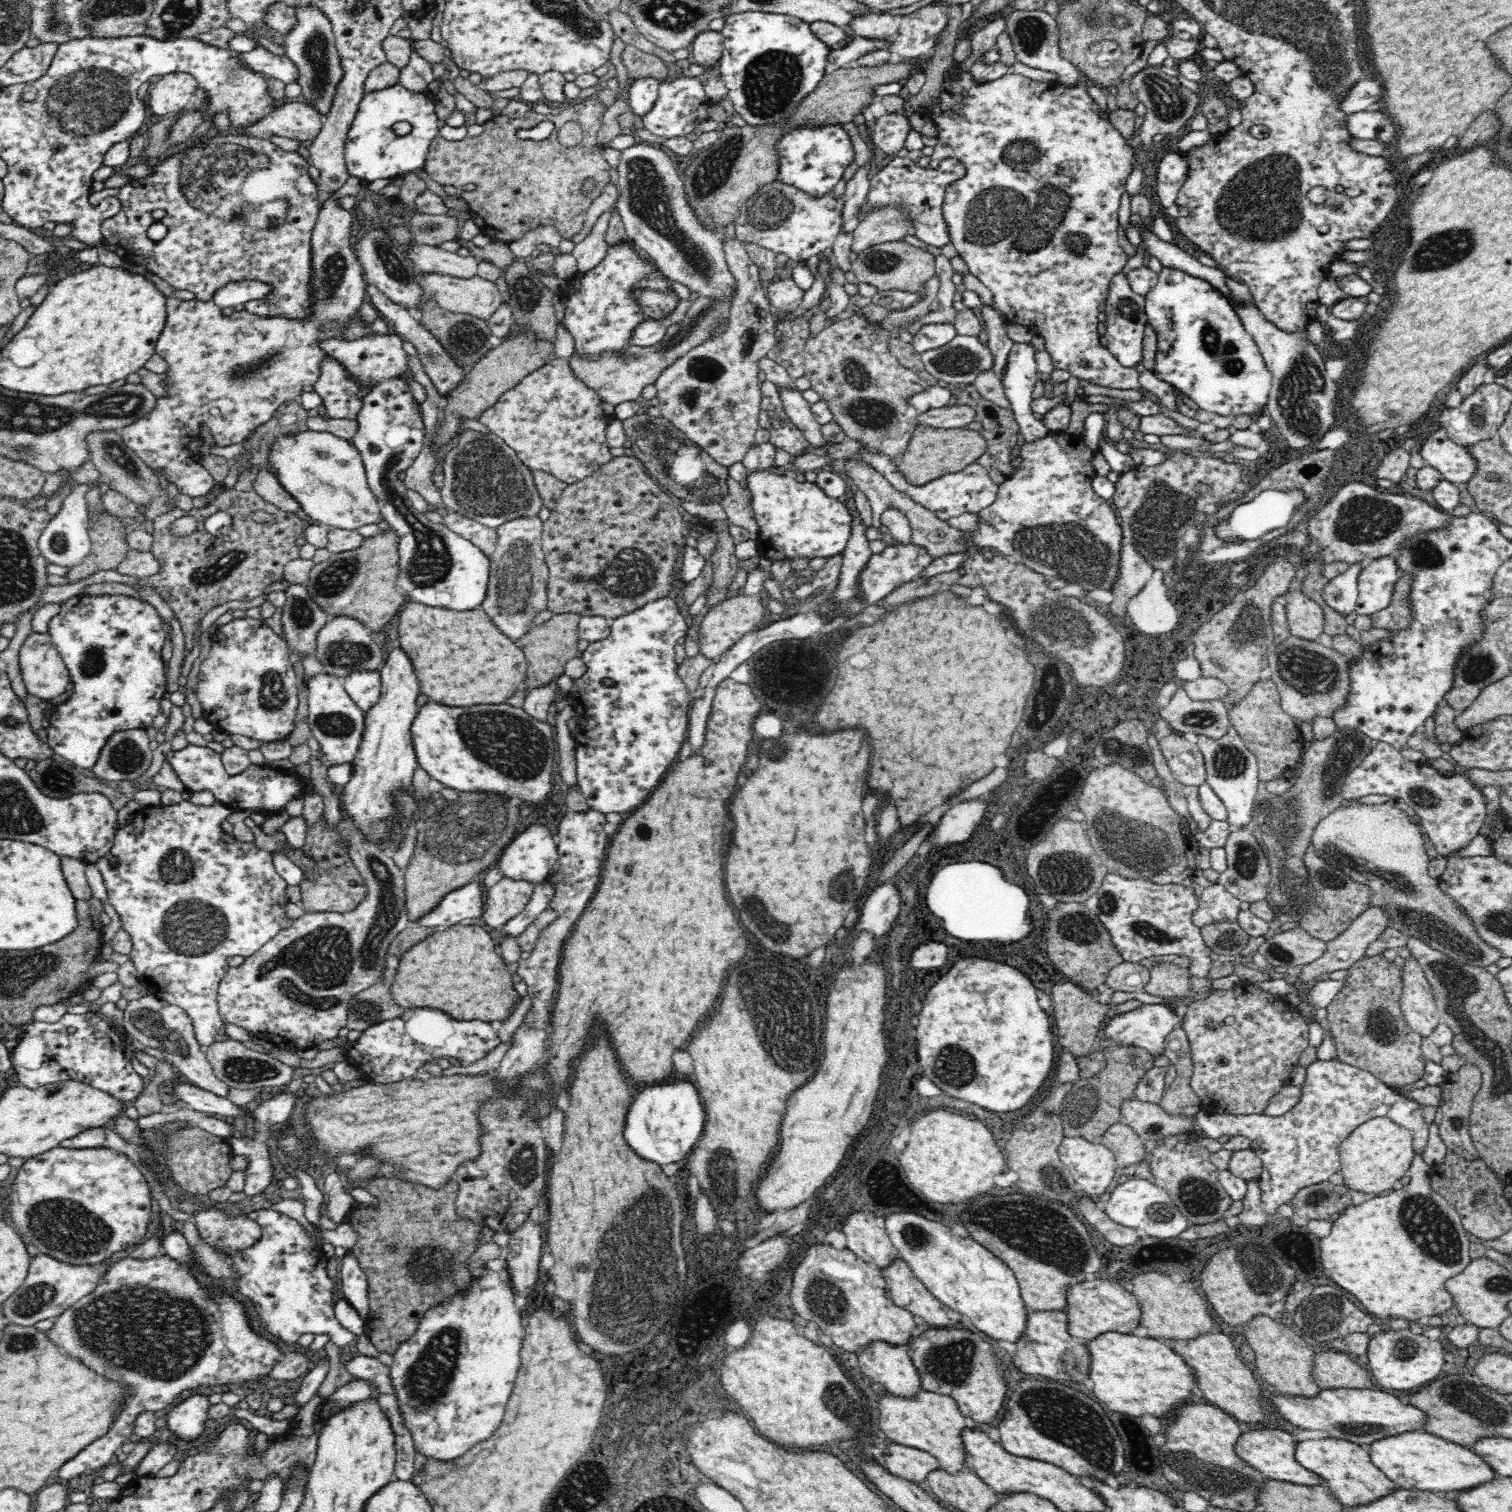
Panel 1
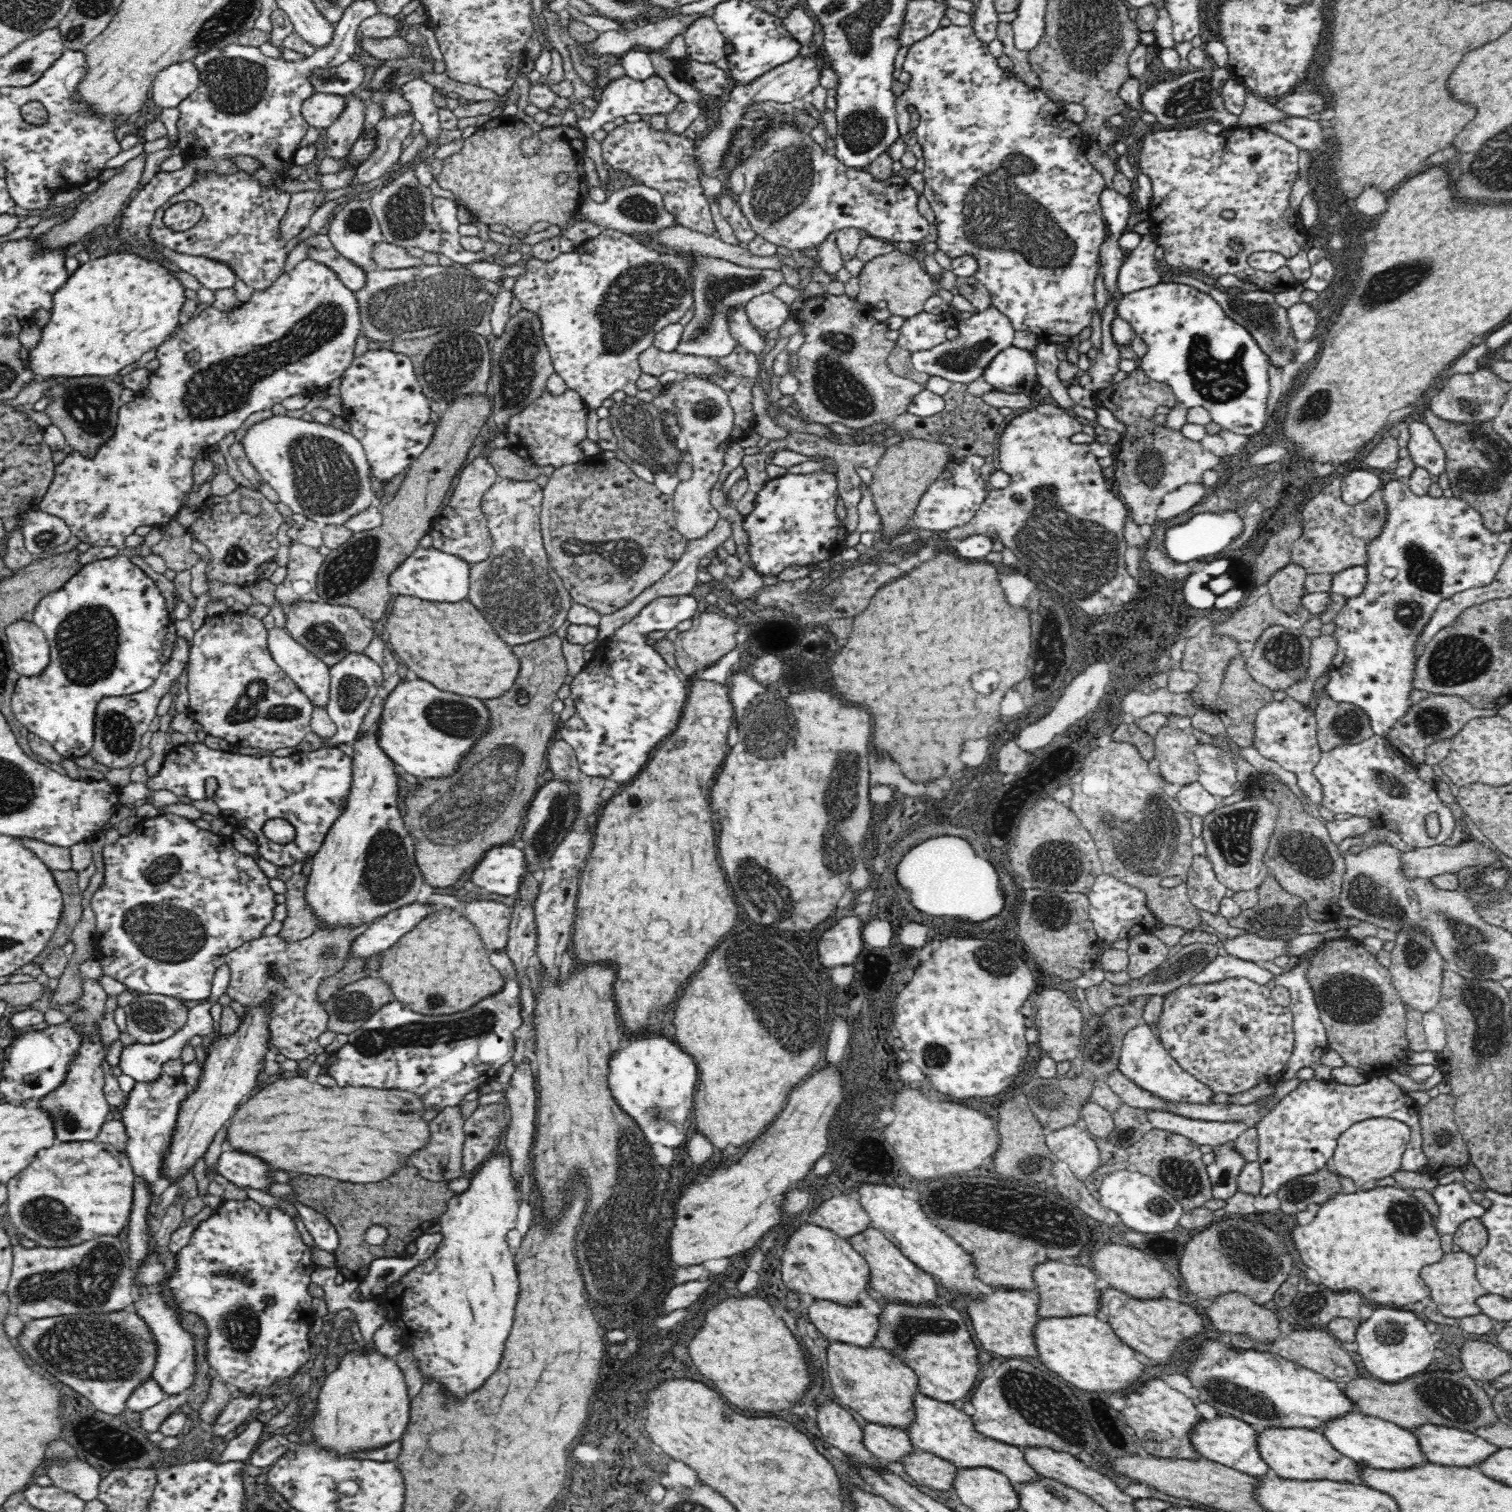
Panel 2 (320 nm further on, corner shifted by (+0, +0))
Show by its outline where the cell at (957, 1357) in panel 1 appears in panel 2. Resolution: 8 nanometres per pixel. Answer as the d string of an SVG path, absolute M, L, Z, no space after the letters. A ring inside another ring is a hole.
M886 1304L878 1317L880 1330L876 1346L889 1352L892 1356L907 1364L918 1375L920 1392L938 1402L960 1402L964 1398L970 1398L974 1386L976 1386L976 1346L970 1342L968 1330L960 1328L960 1312L952 1310L952 1307L944 1305L944 1308L928 1306L928 1308L912 1308L908 1304Z

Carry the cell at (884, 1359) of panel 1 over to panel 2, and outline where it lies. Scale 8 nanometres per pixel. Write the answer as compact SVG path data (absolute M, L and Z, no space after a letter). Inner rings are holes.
M812 1300L803 1308L806 1316L830 1342L858 1348L870 1348L877 1344L880 1321L863 1305L848 1308L827 1300Z

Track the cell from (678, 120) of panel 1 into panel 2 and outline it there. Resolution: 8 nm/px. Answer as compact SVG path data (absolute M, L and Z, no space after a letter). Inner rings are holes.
M656 75L644 83L638 83L636 80L632 81L630 77L623 76L612 80L604 88L597 109L585 119L579 119L577 127L586 137L592 137L592 133L595 130L598 130L600 126L604 126L606 122L612 122L614 118L630 116L630 114L640 114L644 119L658 116L658 114L660 116L670 116L670 112L676 110L680 102L683 102L683 99L678 97L674 92L671 92L668 89L667 83Z

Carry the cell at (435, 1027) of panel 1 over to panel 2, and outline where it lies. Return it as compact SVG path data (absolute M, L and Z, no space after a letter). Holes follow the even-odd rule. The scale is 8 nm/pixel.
M506 948L498 949L497 951L490 952L490 962L502 972L502 976L506 978L506 986L500 994L492 996L492 1000L484 1000L484 1004L478 1004L476 1008L470 1008L466 1012L456 1012L456 1014L448 1014L442 1016L436 1015L426 1015L419 1013L418 1011L413 1011L406 1006L403 1002L395 1001L385 1006L382 1006L376 1014L373 1014L368 1018L366 1022L363 1022L355 1032L348 1035L348 1043L339 1048L334 1053L331 1053L330 1058L328 1058L328 1068L326 1072L336 1079L336 1082L341 1087L366 1087L366 1088L398 1088L398 1089L410 1089L410 1091L418 1093L422 1100L424 1100L425 1108L427 1110L442 1110L446 1107L456 1106L456 1104L462 1102L466 1094L472 1090L478 1090L481 1085L484 1085L496 1078L496 1073L498 1069L504 1065L506 1062L511 1060L514 1054L516 1042L514 1041L513 1032L518 1030L522 1024L523 1017L521 1015L521 1004L520 1004L520 989L518 976L516 974L516 969L514 969L513 962L510 960Z

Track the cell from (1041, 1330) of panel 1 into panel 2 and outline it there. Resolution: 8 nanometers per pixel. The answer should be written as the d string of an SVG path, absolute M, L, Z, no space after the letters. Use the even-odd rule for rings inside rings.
M993 1290L992 1294L986 1296L982 1300L966 1300L966 1308L973 1327L976 1329L976 1335L981 1341L985 1352L994 1352L995 1357L1002 1357L1006 1359L1014 1358L1034 1358L1039 1359L1040 1351L1036 1345L1036 1326L1041 1320L1038 1314L1040 1310L1040 1296L1037 1292L1025 1292L1022 1290Z

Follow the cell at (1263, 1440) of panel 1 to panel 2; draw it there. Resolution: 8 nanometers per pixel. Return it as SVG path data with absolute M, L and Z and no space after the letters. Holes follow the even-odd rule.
M1220 1414L1214 1419L1202 1420L1194 1428L1192 1443L1203 1454L1204 1459L1260 1478L1272 1474L1272 1471L1259 1452L1259 1435L1260 1429L1246 1421Z

